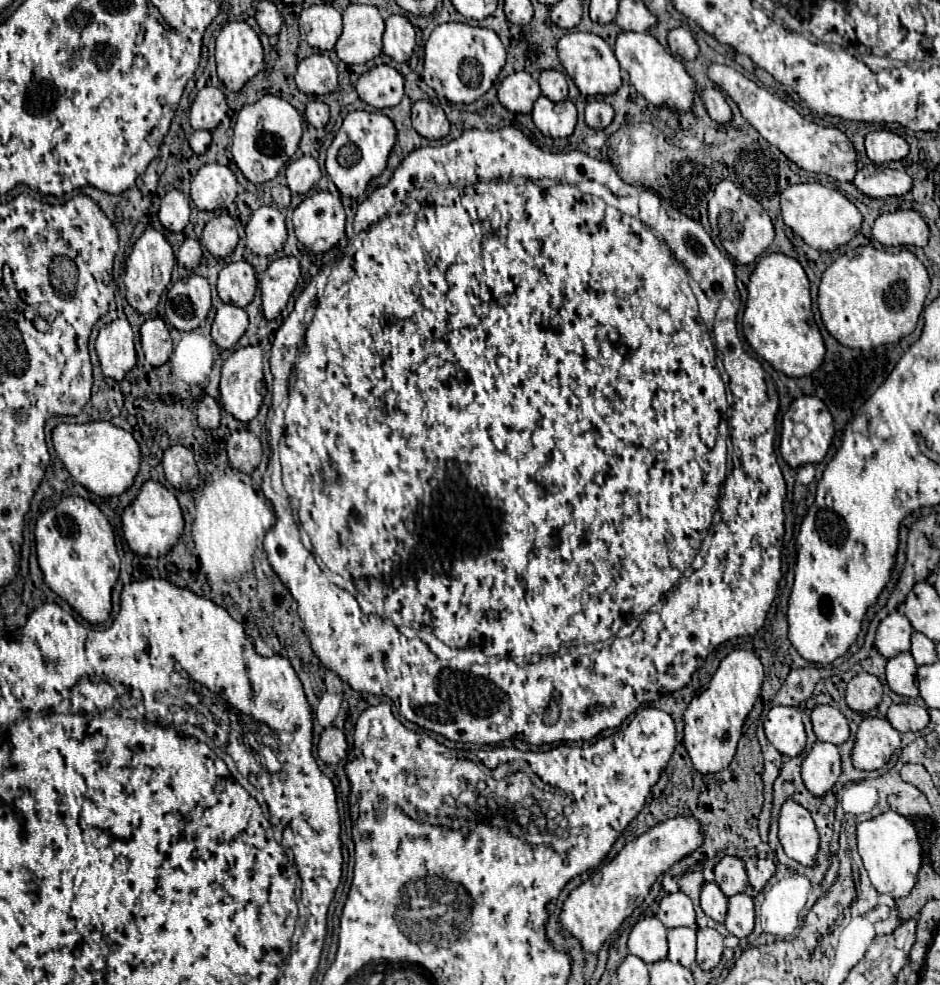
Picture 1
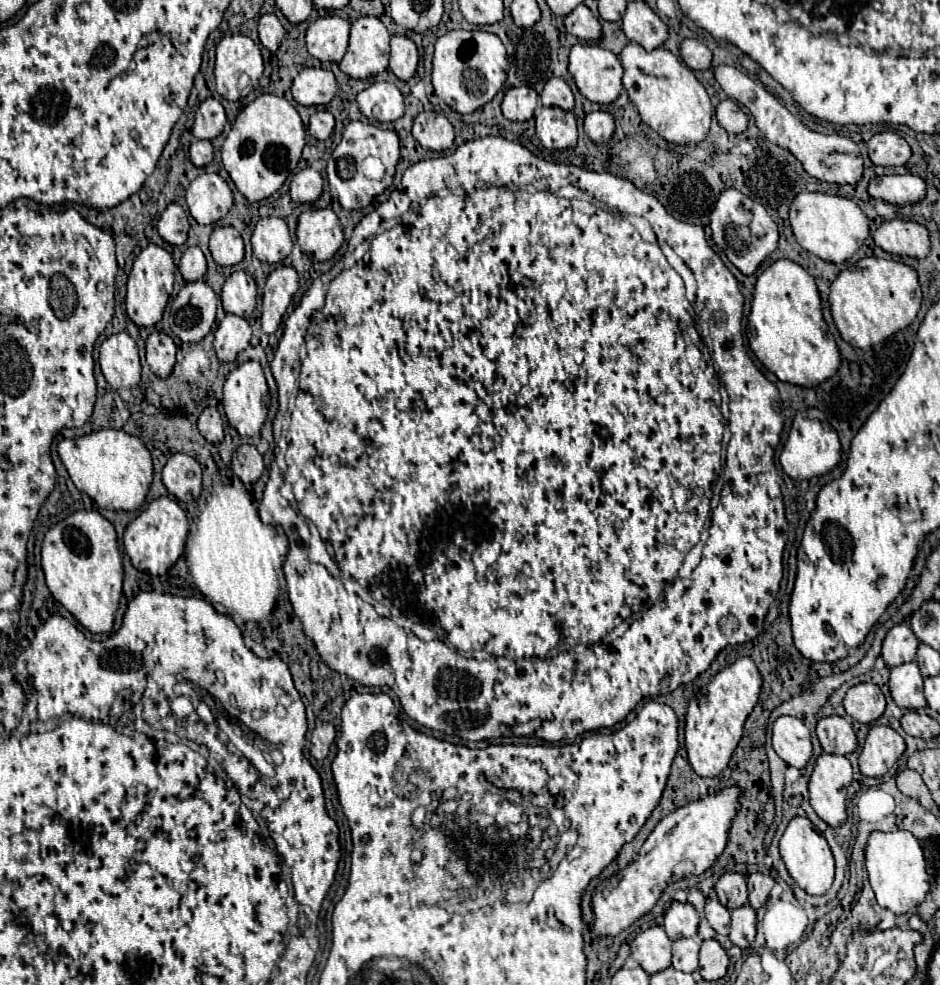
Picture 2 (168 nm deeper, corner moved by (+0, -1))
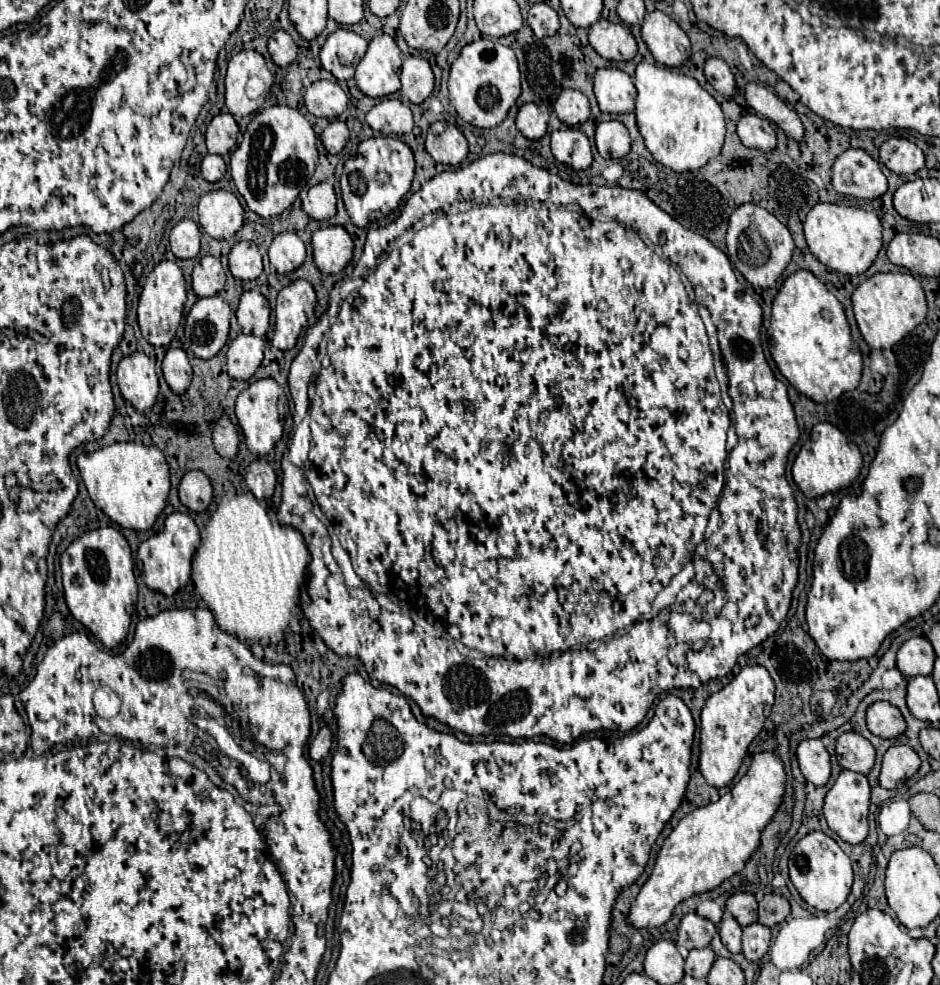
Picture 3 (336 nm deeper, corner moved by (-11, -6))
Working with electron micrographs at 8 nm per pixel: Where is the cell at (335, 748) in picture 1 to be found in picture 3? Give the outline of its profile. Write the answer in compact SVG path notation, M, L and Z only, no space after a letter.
M322 727L322 729L318 731L318 735L316 735L316 739L310 743L310 757L312 757L314 761L322 761L322 759L330 753L332 741L334 741L332 731L330 731L328 727Z

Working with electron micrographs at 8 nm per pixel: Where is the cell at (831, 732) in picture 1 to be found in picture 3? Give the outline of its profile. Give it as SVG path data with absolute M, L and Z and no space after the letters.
M848 731L836 739L836 759L842 769L868 775L868 771L874 765L876 751L866 737L854 731Z

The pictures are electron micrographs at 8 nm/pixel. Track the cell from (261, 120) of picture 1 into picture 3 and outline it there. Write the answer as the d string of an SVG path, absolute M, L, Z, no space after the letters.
M272 105L256 113L256 117L250 121L242 143L232 153L230 171L236 189L246 199L250 211L260 217L274 217L294 203L294 199L300 195L300 189L314 175L316 163L316 133L308 119L298 113L298 109Z

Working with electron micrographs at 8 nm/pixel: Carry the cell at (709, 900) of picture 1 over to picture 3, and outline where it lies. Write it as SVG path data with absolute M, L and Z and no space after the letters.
M724 911L724 917L722 917L720 925L718 925L718 933L720 933L722 943L728 947L730 953L738 953L740 951L742 927L740 927L740 923L728 911Z

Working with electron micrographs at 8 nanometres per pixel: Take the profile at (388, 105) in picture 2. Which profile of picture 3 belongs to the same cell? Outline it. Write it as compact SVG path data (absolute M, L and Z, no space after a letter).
M382 97L380 103L368 111L366 123L382 135L402 135L414 127L410 107L394 97Z

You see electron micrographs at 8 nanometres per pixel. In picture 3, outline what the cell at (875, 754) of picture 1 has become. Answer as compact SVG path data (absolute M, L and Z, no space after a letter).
M892 745L884 753L880 769L880 785L884 789L896 789L908 777L912 777L920 767L920 757L908 745Z

